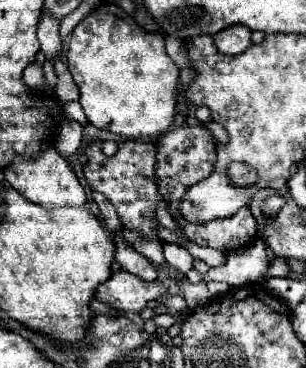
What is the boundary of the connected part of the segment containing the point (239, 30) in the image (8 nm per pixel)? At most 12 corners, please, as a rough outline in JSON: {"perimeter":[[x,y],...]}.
{"perimeter":[[246,26],[214,34],[222,54],[242,54],[252,46]]}

